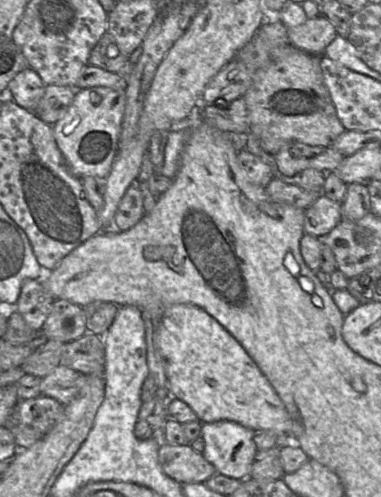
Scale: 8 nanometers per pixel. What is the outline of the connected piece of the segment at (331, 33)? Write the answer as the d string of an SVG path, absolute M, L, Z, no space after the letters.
M322 15L308 19L304 24L288 29L291 45L315 56L324 56L326 47L337 37L334 25Z

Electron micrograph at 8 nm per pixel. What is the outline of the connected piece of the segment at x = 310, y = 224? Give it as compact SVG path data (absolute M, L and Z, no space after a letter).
M321 194L306 209L304 219L305 233L317 238L324 238L342 220L341 203L325 194Z

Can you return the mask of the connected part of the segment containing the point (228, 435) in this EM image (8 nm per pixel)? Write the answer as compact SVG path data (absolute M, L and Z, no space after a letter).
M231 421L204 423L201 435L205 447L202 456L214 466L217 474L245 480L251 474L257 453L254 431Z

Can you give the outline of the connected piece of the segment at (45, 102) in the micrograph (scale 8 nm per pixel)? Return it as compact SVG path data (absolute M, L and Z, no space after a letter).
M46 85L44 95L34 113L40 120L53 126L65 115L76 90L78 89L69 86Z

